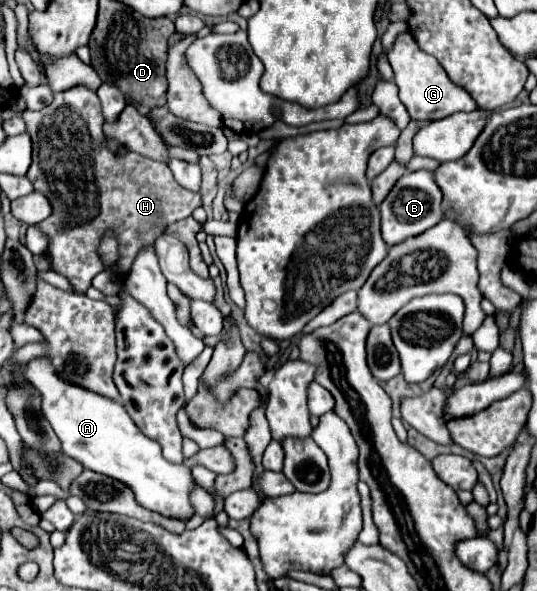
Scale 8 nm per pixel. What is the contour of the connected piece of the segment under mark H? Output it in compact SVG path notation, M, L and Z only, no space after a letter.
M77 86L75 90L67 90L67 92L63 92L63 94L55 94L55 100L53 100L47 108L43 108L43 110L39 110L39 112L29 112L29 110L25 110L25 112L23 112L23 120L25 120L27 130L29 130L29 134L31 134L31 140L33 140L33 164L31 164L29 172L27 172L27 178L33 182L35 192L41 192L43 196L47 196L47 200L49 200L49 204L51 204L51 216L49 216L47 220L43 220L41 224L37 224L37 226L39 226L41 232L47 234L47 238L49 238L49 250L51 250L51 256L53 256L53 266L59 268L59 274L67 276L69 282L71 282L79 292L87 292L87 288L91 286L91 280L93 280L99 272L105 272L105 270L107 270L107 266L103 266L103 264L105 264L103 258L99 256L99 246L101 246L101 240L103 240L105 230L113 230L113 232L115 232L115 240L117 240L117 244L119 244L119 260L113 264L113 270L119 272L119 274L125 274L125 272L129 272L129 268L131 268L133 260L137 258L137 254L139 254L143 248L151 246L161 235L166 225L173 224L173 222L177 222L177 220L181 220L181 218L191 216L191 212L193 212L197 206L201 206L201 196L183 190L183 188L173 180L173 174L171 174L171 170L169 170L167 164L155 162L155 160L151 160L151 158L143 158L141 154L135 154L135 152L129 152L127 156L115 156L115 154L111 154L111 152L107 150L107 146L105 146L105 134L103 134L103 130L101 130L101 126L103 126L103 116L101 116L99 98L97 98L95 92L91 92L91 90L83 88L83 86Z

